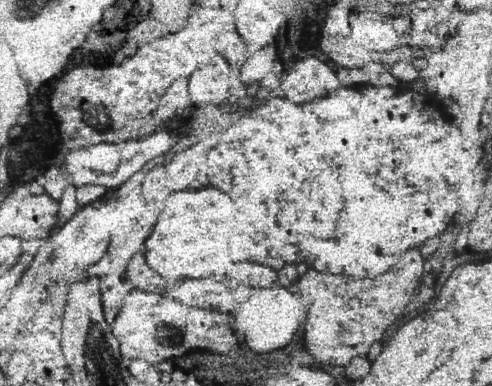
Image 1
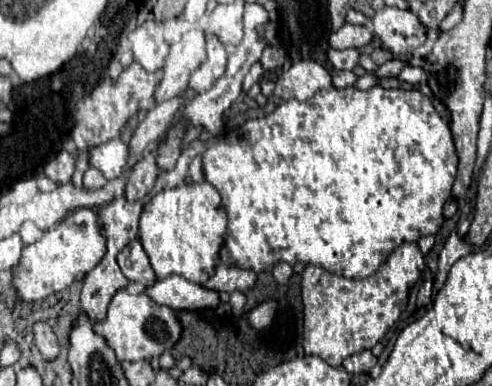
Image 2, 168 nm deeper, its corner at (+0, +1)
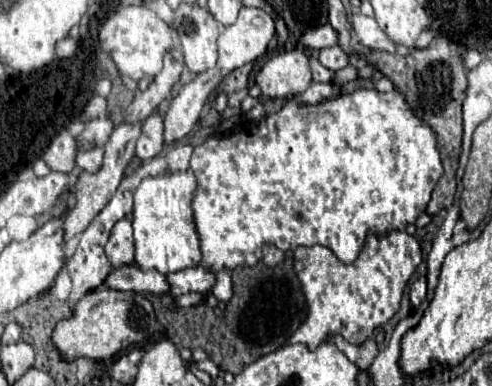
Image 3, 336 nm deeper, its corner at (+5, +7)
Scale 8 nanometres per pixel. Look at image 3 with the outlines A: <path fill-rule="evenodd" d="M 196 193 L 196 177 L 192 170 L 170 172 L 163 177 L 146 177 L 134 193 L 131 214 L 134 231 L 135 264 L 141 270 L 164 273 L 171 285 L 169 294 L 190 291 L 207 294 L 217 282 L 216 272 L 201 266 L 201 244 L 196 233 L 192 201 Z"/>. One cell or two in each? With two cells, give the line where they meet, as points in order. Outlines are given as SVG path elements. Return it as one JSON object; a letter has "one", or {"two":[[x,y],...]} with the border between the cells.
{"A":{"two":[[199,264],[169,272],[166,276]]}}

